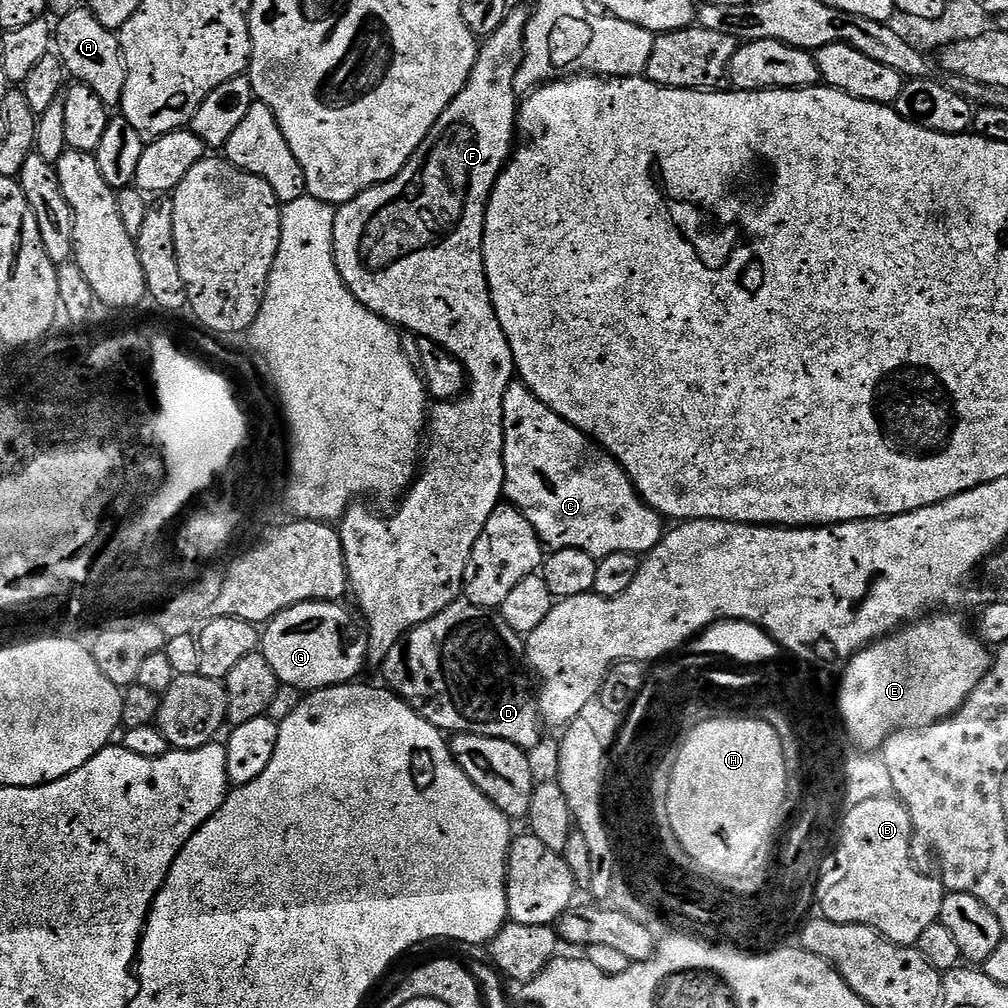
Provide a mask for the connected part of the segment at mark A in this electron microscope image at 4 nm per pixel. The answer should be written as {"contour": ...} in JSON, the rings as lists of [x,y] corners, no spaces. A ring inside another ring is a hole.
{"contour":[[[82,6],[55,21],[54,48],[64,63],[65,73],[73,81],[90,86],[90,90],[94,90],[104,104],[119,105],[126,86],[126,66],[120,49],[120,37],[113,29],[102,26],[88,7]]]}

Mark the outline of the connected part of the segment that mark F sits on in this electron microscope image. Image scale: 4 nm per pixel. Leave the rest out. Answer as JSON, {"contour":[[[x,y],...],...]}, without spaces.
{"contour":[[[513,7],[508,13],[506,22],[502,22],[502,26],[498,26],[498,30],[494,30],[494,34],[490,34],[479,45],[474,70],[470,70],[470,78],[466,82],[466,86],[454,98],[454,102],[450,102],[450,106],[446,106],[446,110],[438,118],[438,122],[434,122],[430,134],[426,134],[422,146],[418,146],[418,150],[414,150],[414,154],[406,162],[406,166],[402,166],[400,173],[386,182],[375,184],[374,187],[368,188],[362,194],[355,196],[350,202],[341,204],[336,208],[334,258],[338,270],[342,274],[346,286],[354,294],[354,298],[358,298],[358,302],[362,302],[362,306],[366,306],[374,314],[378,314],[384,320],[395,324],[397,328],[405,333],[417,332],[417,337],[430,340],[438,347],[447,350],[463,366],[464,373],[468,375],[468,386],[462,396],[458,397],[457,400],[445,400],[437,403],[431,409],[426,425],[426,447],[422,452],[422,471],[412,481],[408,491],[404,493],[399,501],[398,507],[400,509],[392,517],[375,516],[372,512],[364,512],[363,503],[356,502],[338,521],[338,531],[344,551],[346,570],[348,571],[348,586],[351,595],[353,597],[356,595],[356,604],[360,607],[361,614],[364,615],[365,621],[363,620],[363,623],[366,625],[368,638],[366,660],[369,665],[383,665],[384,660],[390,654],[390,650],[394,650],[396,643],[411,628],[416,628],[422,622],[434,618],[434,614],[446,610],[446,606],[455,604],[457,600],[461,599],[464,591],[466,562],[470,562],[474,542],[478,542],[478,534],[482,534],[490,514],[501,504],[504,494],[502,398],[506,398],[506,390],[514,382],[516,363],[514,362],[514,354],[510,350],[510,342],[506,342],[506,334],[498,322],[498,314],[494,310],[492,295],[488,289],[488,279],[484,269],[484,219],[488,209],[488,199],[492,196],[496,179],[512,158],[514,151],[512,139],[517,139],[518,136],[518,89],[514,86],[514,78],[518,78],[518,70],[524,61],[524,35],[526,34],[529,15],[529,9]]]}

